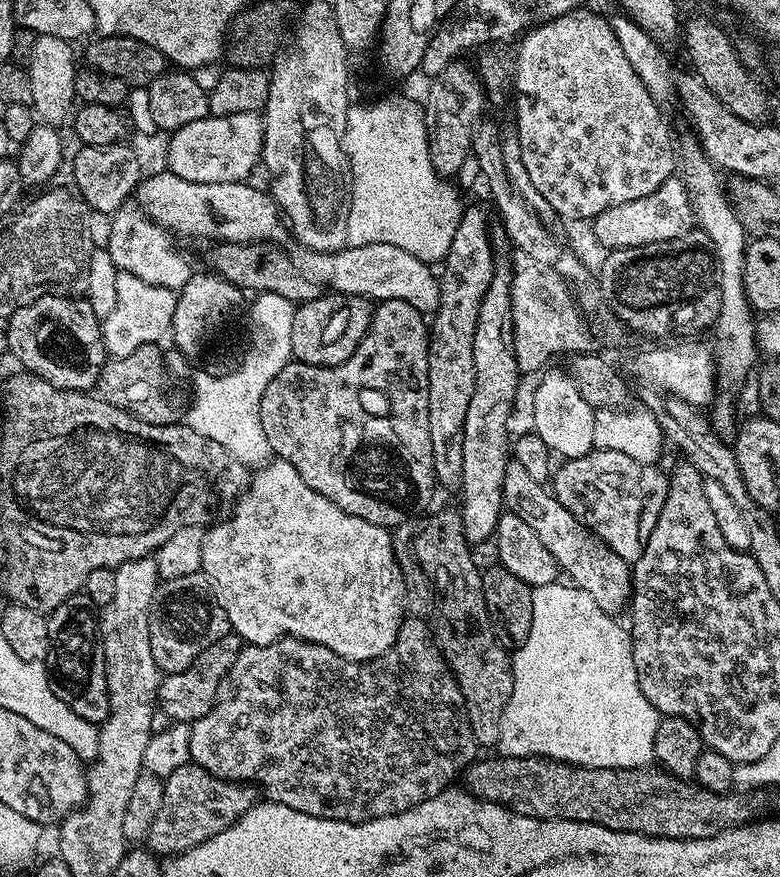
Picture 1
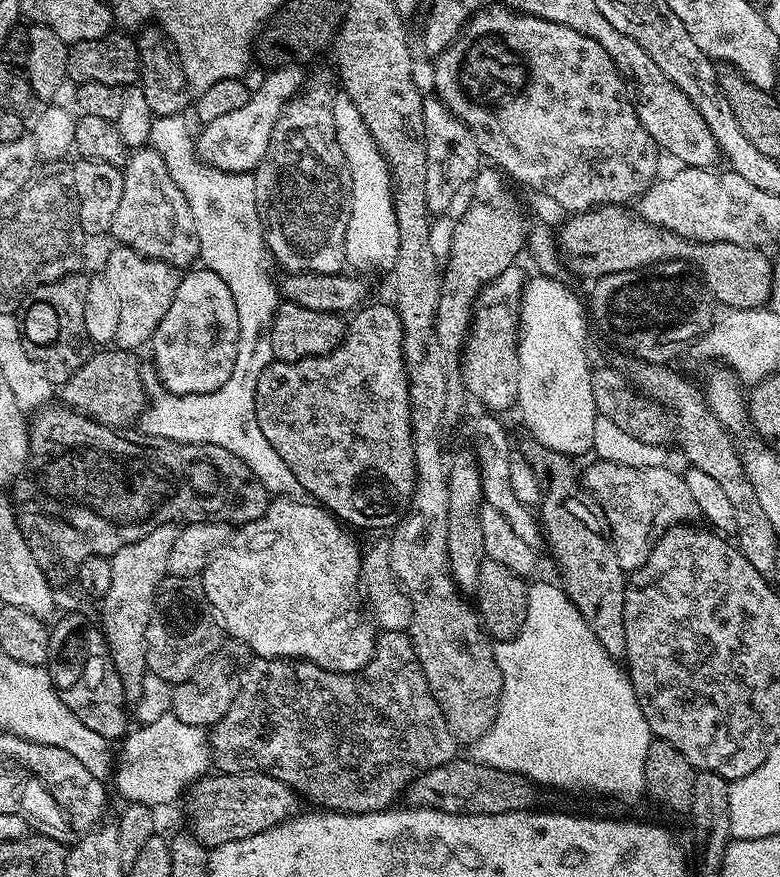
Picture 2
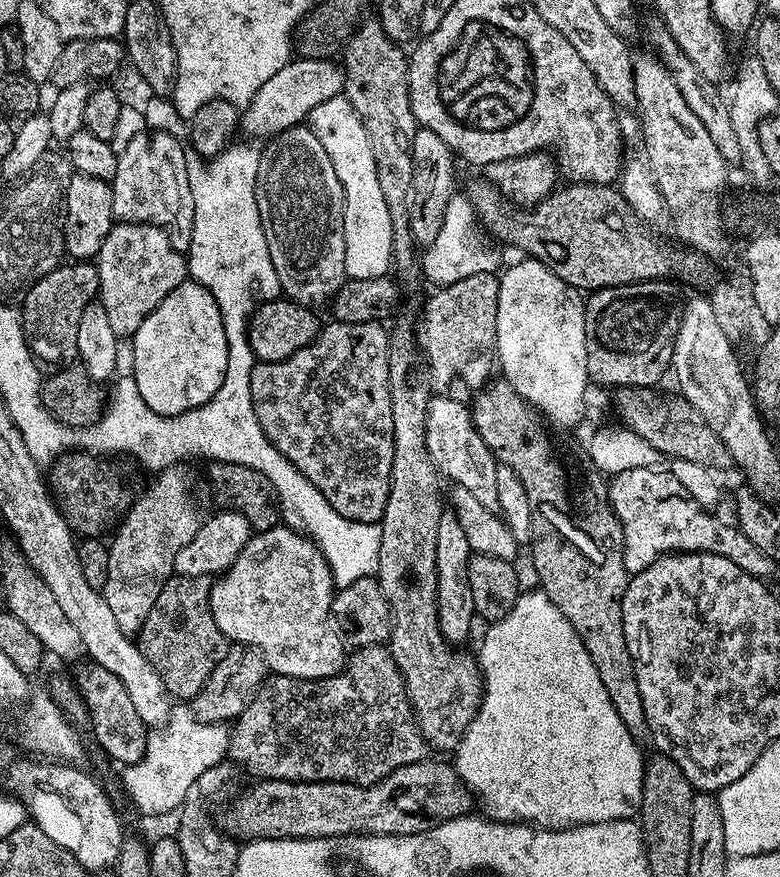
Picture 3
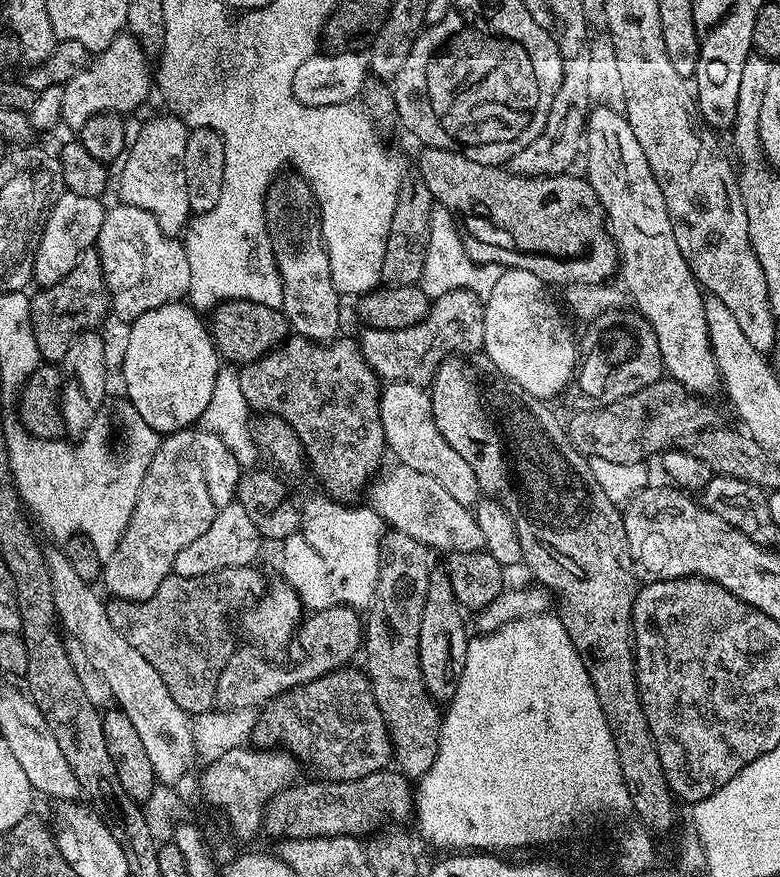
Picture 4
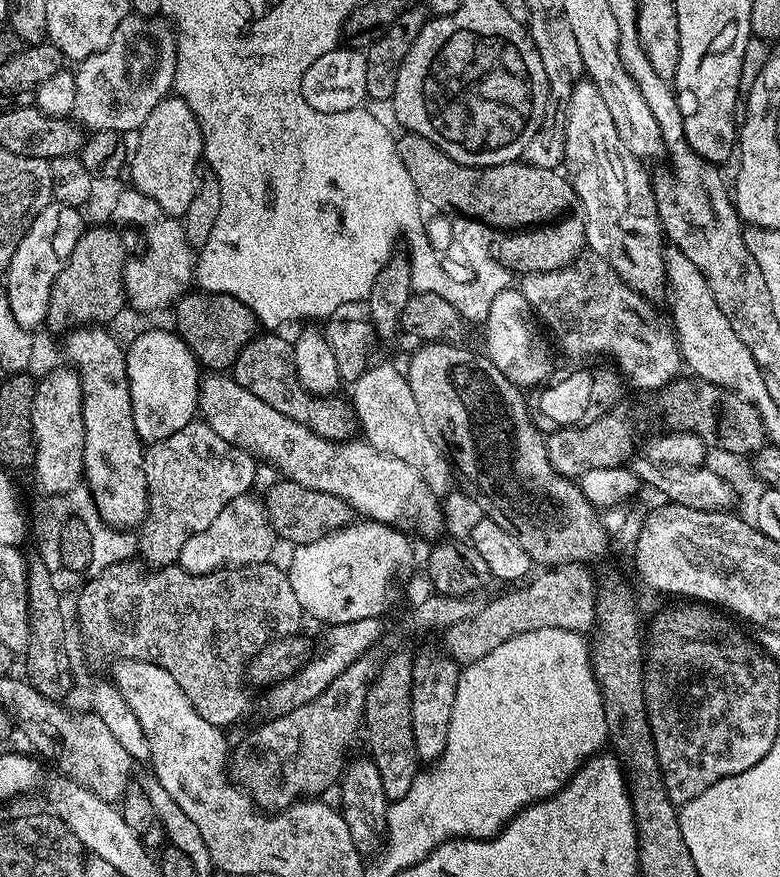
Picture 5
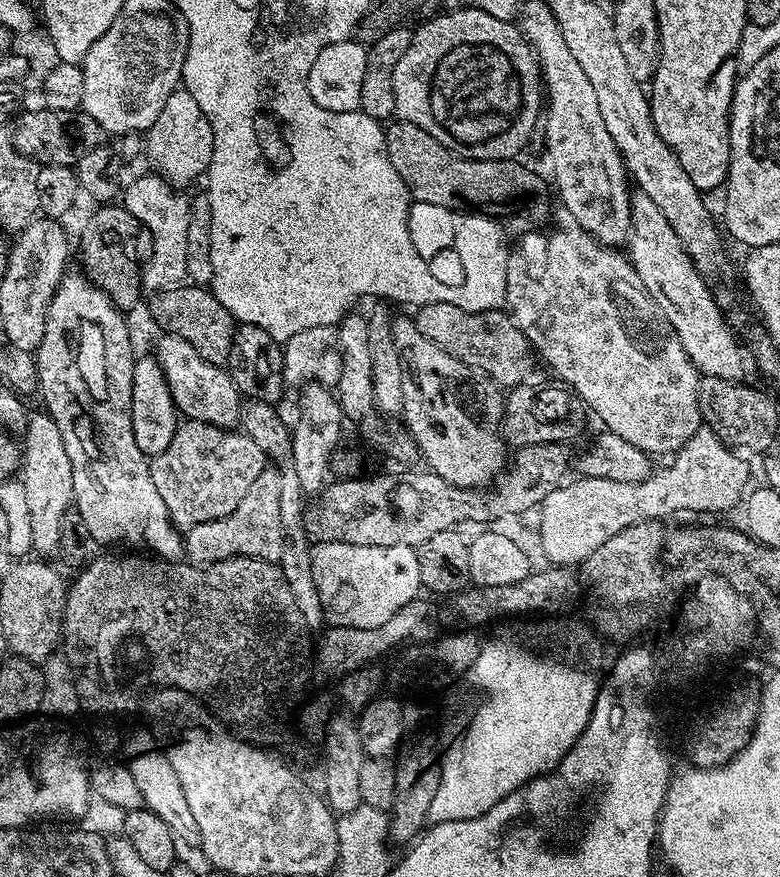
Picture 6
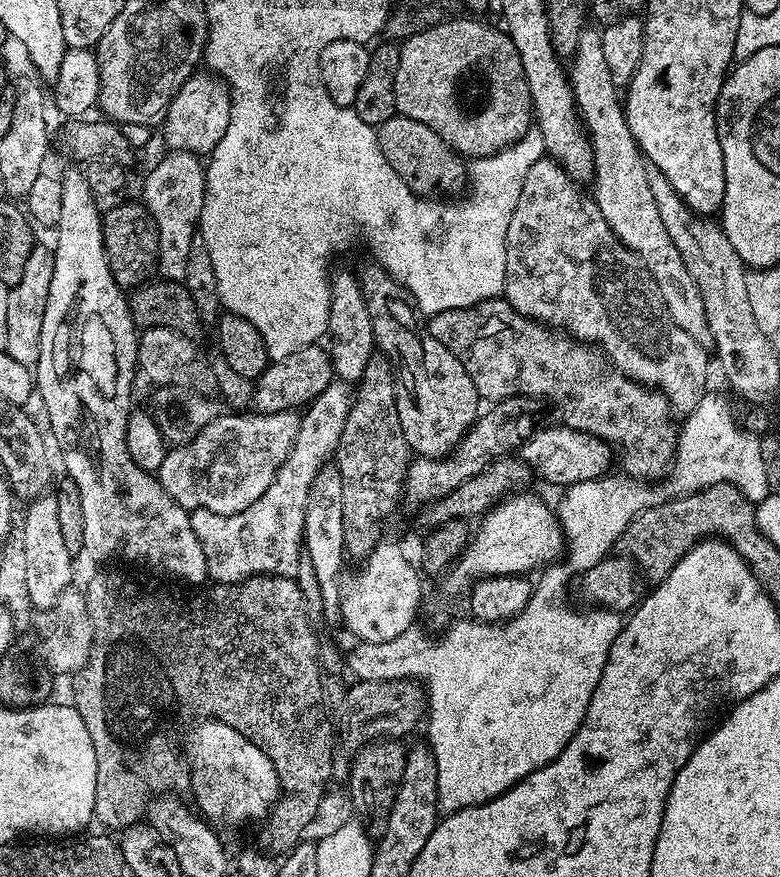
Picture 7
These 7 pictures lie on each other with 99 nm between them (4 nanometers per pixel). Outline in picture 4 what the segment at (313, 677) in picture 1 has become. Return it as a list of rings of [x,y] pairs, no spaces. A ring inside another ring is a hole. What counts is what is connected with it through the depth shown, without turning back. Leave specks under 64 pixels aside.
[[[356,666],[337,668],[322,678],[311,680],[308,684],[299,684],[285,692],[275,702],[269,703],[257,715],[252,731],[251,743],[257,748],[275,748],[283,746],[291,752],[301,765],[321,772],[328,782],[337,780],[361,780],[375,772],[385,771],[393,763],[394,745],[388,732],[388,723],[384,721],[382,710],[376,704],[372,693],[372,683],[363,671]]]

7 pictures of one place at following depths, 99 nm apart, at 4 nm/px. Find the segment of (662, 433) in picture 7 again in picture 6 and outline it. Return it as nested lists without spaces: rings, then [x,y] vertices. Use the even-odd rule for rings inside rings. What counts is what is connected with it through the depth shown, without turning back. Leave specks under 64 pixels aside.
[[[434,302],[419,305],[415,309],[414,319],[416,329],[426,334],[430,342],[454,354],[454,358],[466,362],[466,366],[482,370],[482,374],[486,374],[494,383],[505,389],[515,389],[517,384],[525,383],[529,379],[532,360],[534,361],[532,345],[507,311],[471,312],[450,302]]]

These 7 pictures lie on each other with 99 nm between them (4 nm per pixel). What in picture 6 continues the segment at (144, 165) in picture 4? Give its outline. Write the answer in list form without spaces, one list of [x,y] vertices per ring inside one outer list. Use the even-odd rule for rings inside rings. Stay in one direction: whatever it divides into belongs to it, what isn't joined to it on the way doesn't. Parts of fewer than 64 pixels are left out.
[[[183,90],[174,91],[170,98],[166,98],[162,114],[158,114],[154,126],[143,133],[142,140],[144,152],[152,163],[151,171],[177,190],[187,189],[187,184],[194,183],[199,176],[201,179],[207,173],[214,154],[214,130],[198,102]]]

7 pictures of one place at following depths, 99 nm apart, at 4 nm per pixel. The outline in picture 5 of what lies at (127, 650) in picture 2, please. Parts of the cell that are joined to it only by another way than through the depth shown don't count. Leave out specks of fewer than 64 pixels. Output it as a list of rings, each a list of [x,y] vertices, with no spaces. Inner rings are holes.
[[[203,422],[182,426],[178,434],[170,434],[170,438],[162,442],[147,445],[144,469],[148,487],[148,515],[138,529],[139,559],[152,564],[148,566],[153,569],[175,565],[186,541],[194,538],[198,530],[206,530],[206,526],[210,526],[210,522],[214,522],[214,518],[222,514],[226,505],[251,489],[248,487],[256,480],[256,467],[258,464],[252,453],[226,442],[226,438],[218,438],[218,434],[214,434],[214,430],[210,430],[210,426]]]

